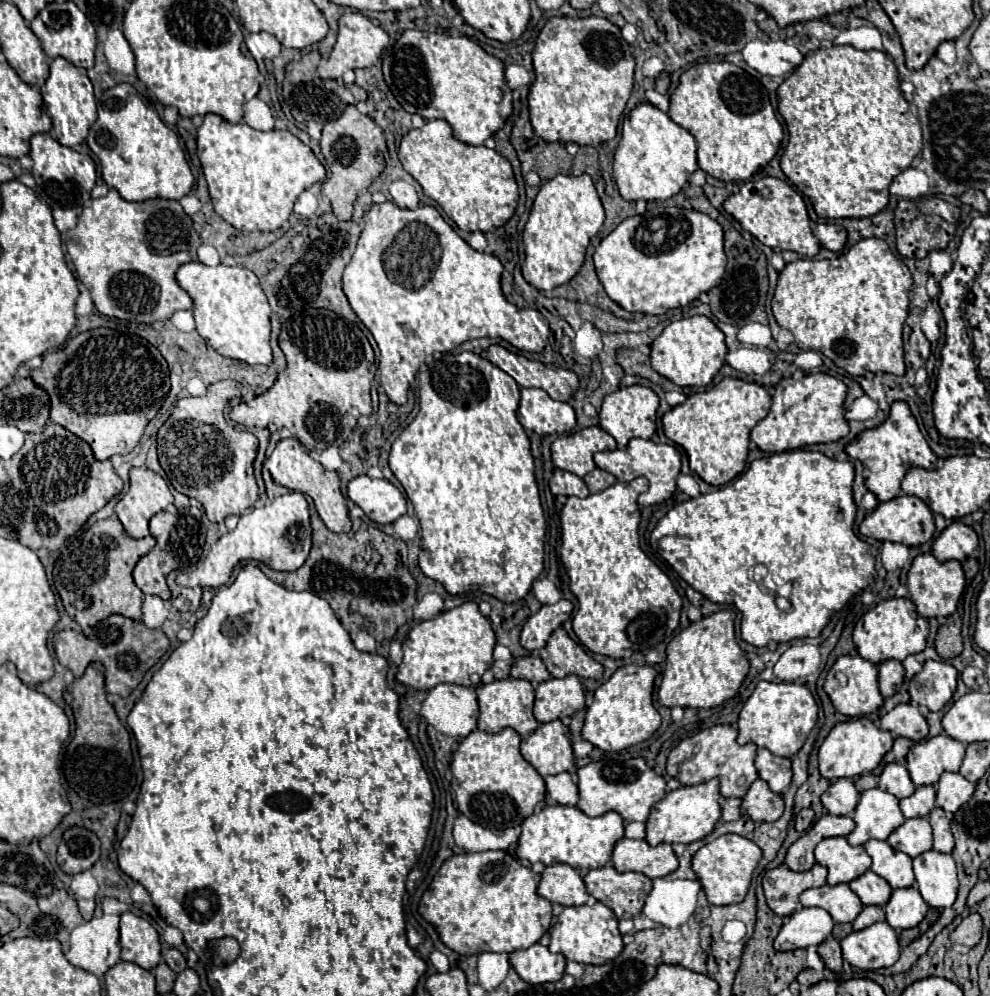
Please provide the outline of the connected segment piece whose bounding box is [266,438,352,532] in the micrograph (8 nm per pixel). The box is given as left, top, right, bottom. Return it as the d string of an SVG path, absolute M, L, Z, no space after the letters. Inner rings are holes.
M296 438L280 440L276 444L272 456L266 460L266 468L270 470L270 474L272 474L276 484L286 486L286 488L296 490L296 492L302 492L302 494L308 494L314 500L316 510L318 510L318 514L324 520L328 530L332 530L332 532L350 532L352 522L348 518L346 498L342 496L338 474L336 472L328 472L320 462L312 460L309 451Z

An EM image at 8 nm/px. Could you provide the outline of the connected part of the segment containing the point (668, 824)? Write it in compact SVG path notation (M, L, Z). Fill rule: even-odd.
M716 778L696 786L680 786L678 790L668 792L660 802L656 802L650 818L646 820L646 842L650 846L658 846L662 842L690 844L706 838L714 830L722 814L718 798L720 798L720 782Z

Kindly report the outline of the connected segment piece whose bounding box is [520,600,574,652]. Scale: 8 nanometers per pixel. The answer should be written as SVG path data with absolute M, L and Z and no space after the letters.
M558 600L556 604L542 606L534 616L528 618L528 622L522 628L520 642L526 650L544 648L550 634L562 626L572 616L572 602L570 600Z

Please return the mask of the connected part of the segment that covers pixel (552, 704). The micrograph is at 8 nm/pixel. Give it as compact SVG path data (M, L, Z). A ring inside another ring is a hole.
M578 676L550 678L536 688L534 716L538 722L552 722L556 718L572 716L584 708L584 688Z

